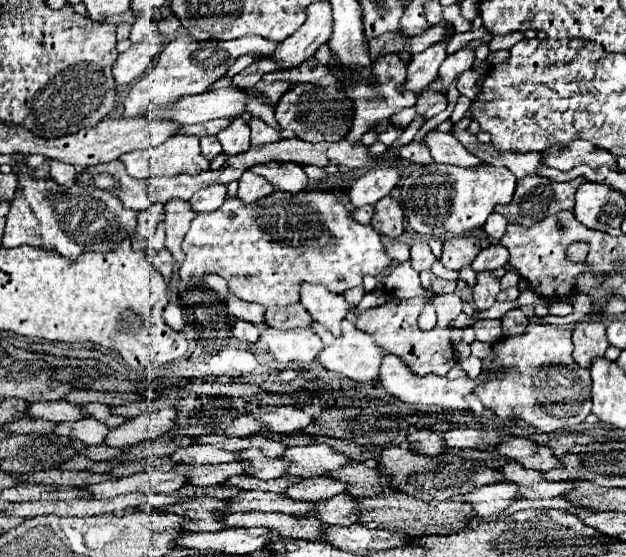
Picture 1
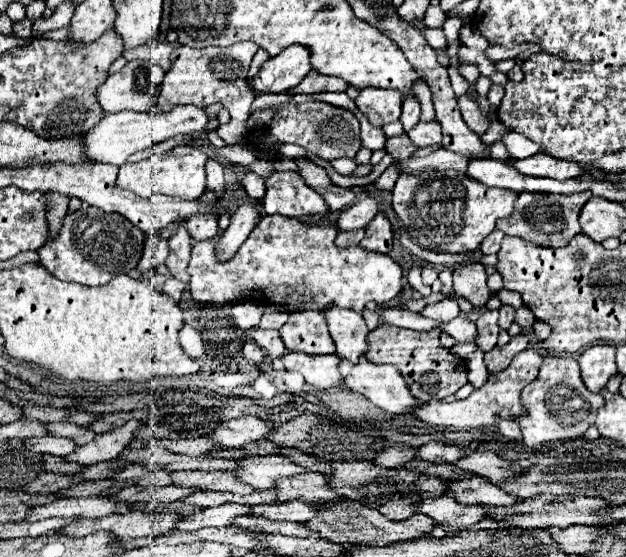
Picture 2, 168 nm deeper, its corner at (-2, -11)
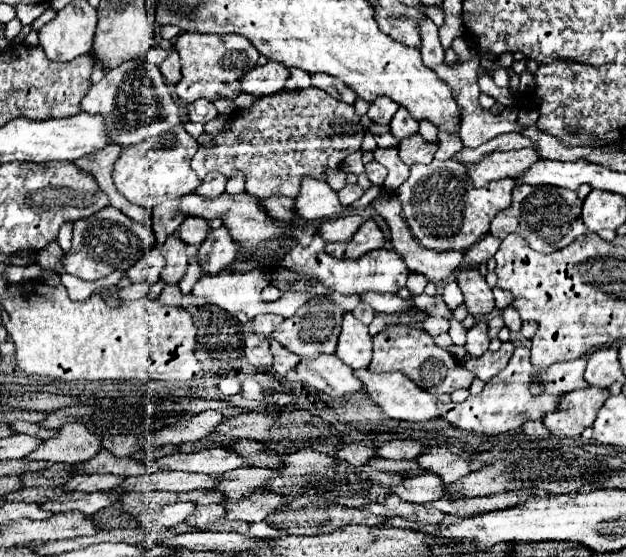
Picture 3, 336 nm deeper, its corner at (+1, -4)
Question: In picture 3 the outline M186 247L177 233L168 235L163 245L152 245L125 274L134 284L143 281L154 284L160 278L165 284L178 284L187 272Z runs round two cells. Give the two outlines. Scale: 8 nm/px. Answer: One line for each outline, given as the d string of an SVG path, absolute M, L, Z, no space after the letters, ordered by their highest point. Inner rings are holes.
M176 233L168 235L160 246L166 260L160 278L165 284L178 284L187 272L188 256L185 254L187 244Z
M152 245L148 253L141 257L137 263L133 264L130 269L125 272L126 276L132 283L142 283L148 281L154 284L160 279L163 267L165 267L165 256L162 255L160 245Z

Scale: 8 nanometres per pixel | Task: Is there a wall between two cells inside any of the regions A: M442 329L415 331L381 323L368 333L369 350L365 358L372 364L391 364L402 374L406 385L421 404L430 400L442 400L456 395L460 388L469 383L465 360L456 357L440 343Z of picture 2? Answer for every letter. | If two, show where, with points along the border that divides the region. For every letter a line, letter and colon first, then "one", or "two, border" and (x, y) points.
A: one

